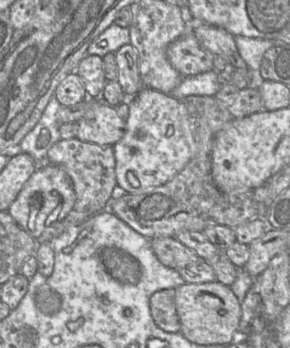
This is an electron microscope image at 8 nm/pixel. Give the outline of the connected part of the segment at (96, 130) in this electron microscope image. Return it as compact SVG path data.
M95 99L89 104L89 110L77 122L76 138L84 142L113 146L123 137L126 123L115 107L102 99Z

